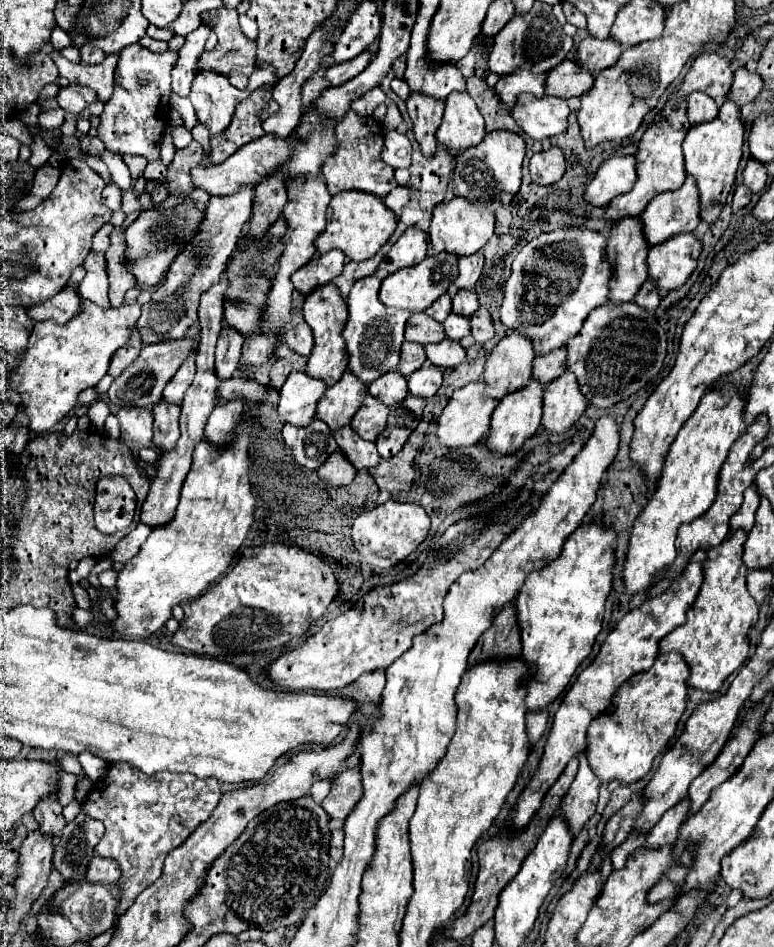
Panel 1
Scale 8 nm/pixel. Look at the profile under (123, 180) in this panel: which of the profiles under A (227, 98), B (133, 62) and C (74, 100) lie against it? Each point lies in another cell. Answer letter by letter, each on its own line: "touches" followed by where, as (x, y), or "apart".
A: apart
B: touches (114, 153)
C: apart

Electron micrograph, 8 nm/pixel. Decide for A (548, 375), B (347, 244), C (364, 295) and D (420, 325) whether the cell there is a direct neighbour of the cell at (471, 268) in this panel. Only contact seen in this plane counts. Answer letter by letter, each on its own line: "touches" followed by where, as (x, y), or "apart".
A: apart
B: apart
C: apart
D: apart

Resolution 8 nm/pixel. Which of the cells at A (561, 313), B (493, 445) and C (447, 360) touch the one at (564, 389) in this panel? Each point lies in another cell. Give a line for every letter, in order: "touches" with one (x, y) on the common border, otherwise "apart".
A: apart
B: touches (542, 407)
C: apart

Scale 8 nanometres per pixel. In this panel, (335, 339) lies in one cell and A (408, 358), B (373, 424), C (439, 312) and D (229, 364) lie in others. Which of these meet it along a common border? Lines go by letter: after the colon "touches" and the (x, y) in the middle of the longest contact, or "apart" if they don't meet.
A: apart
B: apart
C: apart
D: apart

